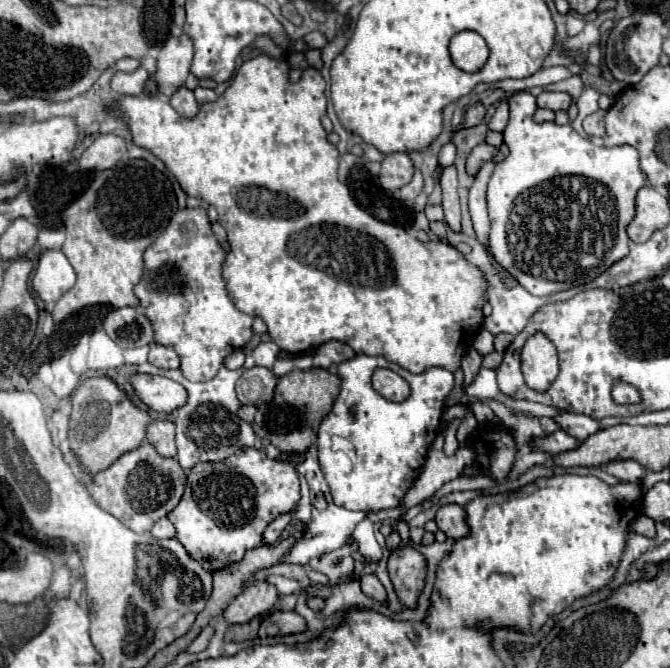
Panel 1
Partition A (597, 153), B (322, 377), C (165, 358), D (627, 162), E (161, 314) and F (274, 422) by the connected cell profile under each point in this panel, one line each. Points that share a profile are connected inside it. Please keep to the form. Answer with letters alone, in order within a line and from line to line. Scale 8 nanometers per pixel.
A D
B F
C
E

